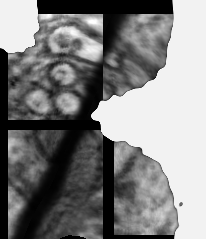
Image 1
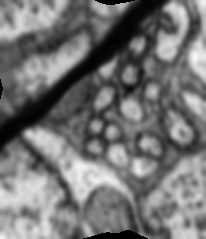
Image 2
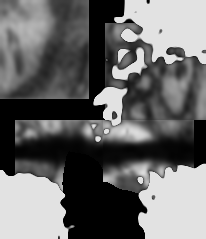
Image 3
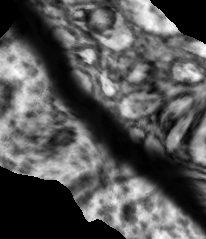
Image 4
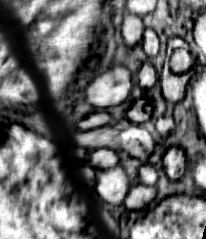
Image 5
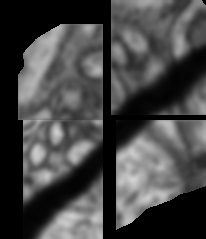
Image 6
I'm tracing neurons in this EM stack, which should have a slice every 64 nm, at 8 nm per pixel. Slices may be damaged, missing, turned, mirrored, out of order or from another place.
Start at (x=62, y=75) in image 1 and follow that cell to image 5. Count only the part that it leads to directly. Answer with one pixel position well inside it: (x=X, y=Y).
(x=151, y=42)

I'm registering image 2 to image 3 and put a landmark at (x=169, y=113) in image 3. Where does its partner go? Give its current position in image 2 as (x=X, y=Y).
(x=161, y=64)

